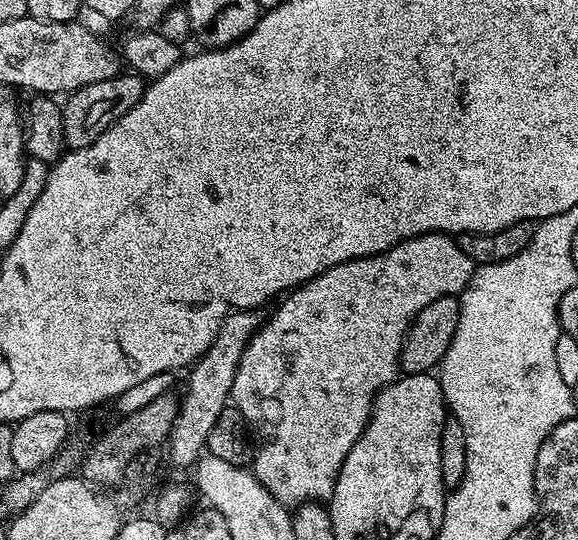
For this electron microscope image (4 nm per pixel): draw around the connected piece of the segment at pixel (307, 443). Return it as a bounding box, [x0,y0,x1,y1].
[231,234,475,508]

